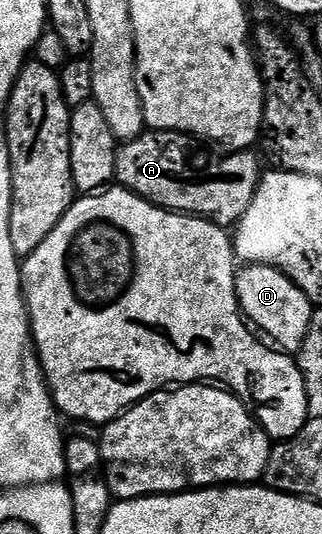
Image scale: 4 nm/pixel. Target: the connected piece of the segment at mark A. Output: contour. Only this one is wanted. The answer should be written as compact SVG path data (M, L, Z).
M144 131L137 139L122 142L115 151L115 181L159 209L201 217L224 227L238 225L259 186L261 168L254 152L231 151L208 169L194 169L187 165L187 153L179 141L178 133Z

